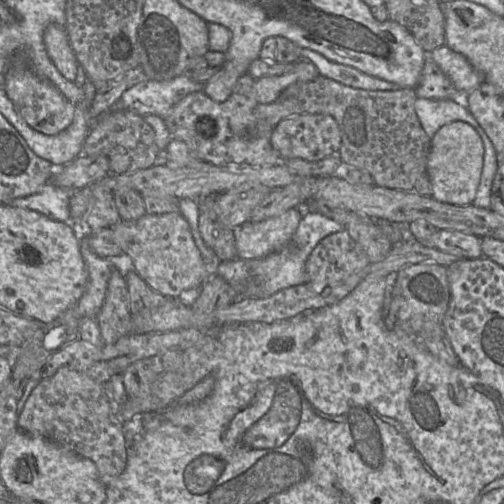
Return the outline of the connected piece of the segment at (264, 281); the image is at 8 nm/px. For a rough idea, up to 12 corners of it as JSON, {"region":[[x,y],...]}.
{"region":[[304,212],[290,243],[258,260],[220,262],[240,299],[267,298],[305,284],[305,263],[326,236],[343,230]]}

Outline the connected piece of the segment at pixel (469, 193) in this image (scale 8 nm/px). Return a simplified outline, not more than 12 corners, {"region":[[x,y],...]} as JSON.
{"region":[[468,123],[443,125],[427,160],[431,196],[471,205],[484,144]]}

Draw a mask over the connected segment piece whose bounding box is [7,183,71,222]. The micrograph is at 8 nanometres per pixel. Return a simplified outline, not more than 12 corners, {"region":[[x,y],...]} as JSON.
{"region":[[48,183],[7,205],[70,221],[71,191]]}

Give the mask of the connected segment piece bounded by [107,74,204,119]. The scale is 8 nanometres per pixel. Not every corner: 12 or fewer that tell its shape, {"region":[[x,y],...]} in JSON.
{"region":[[185,74],[140,82],[107,112],[164,119],[203,87]]}

